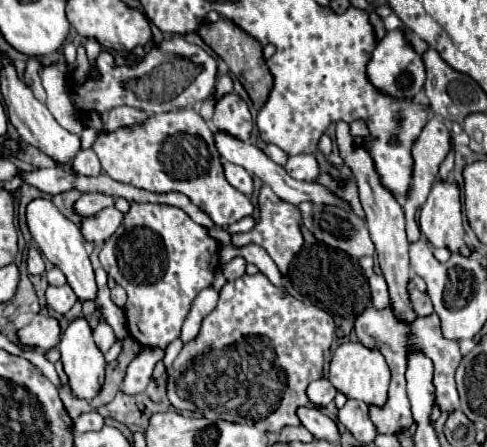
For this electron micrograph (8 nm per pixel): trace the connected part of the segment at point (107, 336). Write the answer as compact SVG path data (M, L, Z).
M99 321L99 325L93 331L93 337L95 337L95 343L101 349L101 353L107 353L107 349L117 341L113 329L105 321Z

